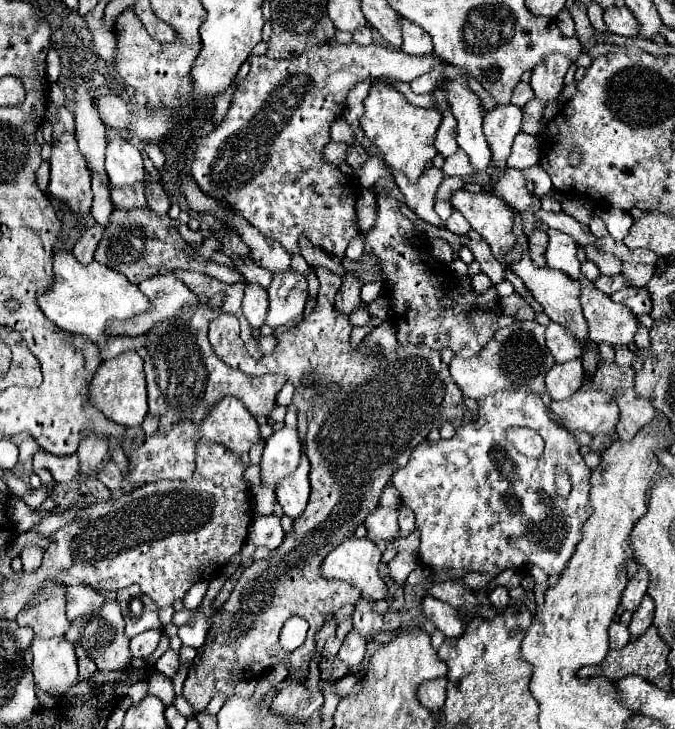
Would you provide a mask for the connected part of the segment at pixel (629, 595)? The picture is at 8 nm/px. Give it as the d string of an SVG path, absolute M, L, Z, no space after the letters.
M639 566L637 574L627 582L623 596L621 596L621 604L625 606L625 610L635 612L639 608L645 592L647 592L647 582L649 582L649 574L643 566Z

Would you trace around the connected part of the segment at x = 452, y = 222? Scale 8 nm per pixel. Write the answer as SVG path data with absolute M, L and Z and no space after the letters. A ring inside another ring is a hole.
M453 210L453 214L451 214L451 218L445 222L445 228L447 230L451 230L453 234L467 234L469 230L471 230L471 226L469 226L469 222L463 218L463 214L459 214L457 210Z

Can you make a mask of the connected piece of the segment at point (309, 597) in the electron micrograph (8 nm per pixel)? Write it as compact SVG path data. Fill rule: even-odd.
M313 266L313 272L319 278L319 294L317 304L309 316L305 316L295 328L285 330L279 336L275 354L263 356L259 362L255 362L257 370L267 372L281 372L287 376L289 382L295 386L295 394L299 394L299 408L307 414L307 438L305 438L305 454L311 462L311 498L305 508L305 512L293 520L291 532L283 538L281 546L273 550L265 562L253 562L243 570L243 574L237 578L235 588L231 590L227 602L221 606L219 614L215 614L215 622L211 626L209 640L205 644L201 664L189 668L189 676L183 686L183 698L191 702L191 706L201 712L207 708L209 700L215 694L233 696L233 688L241 680L255 680L265 670L275 668L277 664L285 662L287 670L291 674L305 674L311 658L311 650L315 646L315 632L325 624L325 616L335 614L345 604L355 604L361 598L361 592L345 582L329 582L319 574L319 564L323 558L339 546L345 538L355 534L355 528L365 522L367 514L377 508L379 496L391 482L391 476L395 470L403 468L413 452L413 448L427 438L427 434L433 428L433 416L435 416L435 428L441 428L441 424L453 422L457 424L465 414L465 402L463 394L453 382L447 364L443 364L439 350L427 348L423 344L409 344L399 346L397 356L385 358L379 366L369 366L363 362L363 354L357 350L357 346L351 344L351 322L345 314L341 314L335 308L335 294L341 286L341 276L333 274L331 270L323 266ZM327 386L341 386L343 394L343 412L329 412L327 406L323 408L311 408L309 400L313 394L325 392ZM301 616L309 622L307 640L303 646L299 646L293 652L283 652L279 646L279 632L287 618Z

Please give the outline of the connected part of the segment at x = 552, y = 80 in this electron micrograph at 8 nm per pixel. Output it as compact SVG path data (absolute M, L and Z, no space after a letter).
M549 54L545 56L535 68L533 68L533 76L531 76L531 88L535 92L535 98L547 102L557 100L557 96L561 94L563 88L563 78L565 72L569 68L569 58L565 58L563 54Z

